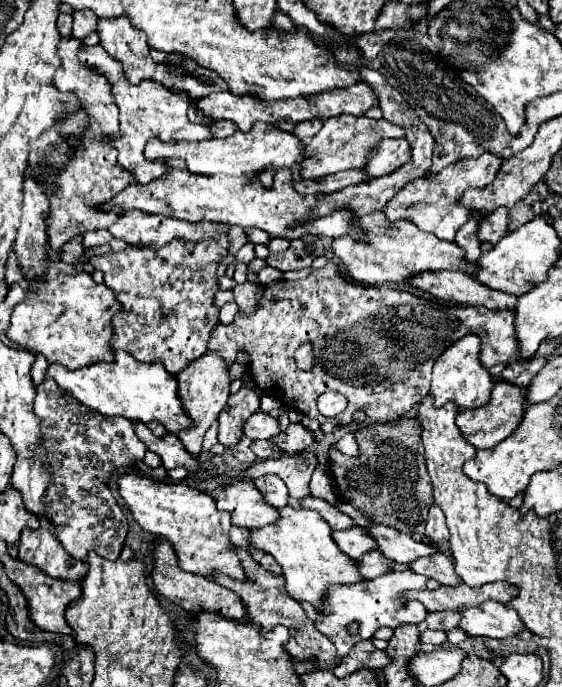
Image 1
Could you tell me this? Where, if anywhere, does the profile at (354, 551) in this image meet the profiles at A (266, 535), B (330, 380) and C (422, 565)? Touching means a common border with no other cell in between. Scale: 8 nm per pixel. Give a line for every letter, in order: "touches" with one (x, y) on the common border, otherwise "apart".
A: touches (340, 548)
B: apart
C: apart

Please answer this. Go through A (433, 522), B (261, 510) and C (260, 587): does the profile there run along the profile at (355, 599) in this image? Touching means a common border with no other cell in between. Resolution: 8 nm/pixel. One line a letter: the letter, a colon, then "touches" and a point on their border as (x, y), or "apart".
A: apart
B: apart
C: touches (329, 639)

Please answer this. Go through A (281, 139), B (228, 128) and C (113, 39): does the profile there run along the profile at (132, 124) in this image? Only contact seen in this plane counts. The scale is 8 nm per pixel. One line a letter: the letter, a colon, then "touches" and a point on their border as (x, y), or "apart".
A: touches (168, 140)
B: touches (212, 130)
C: touches (113, 58)

